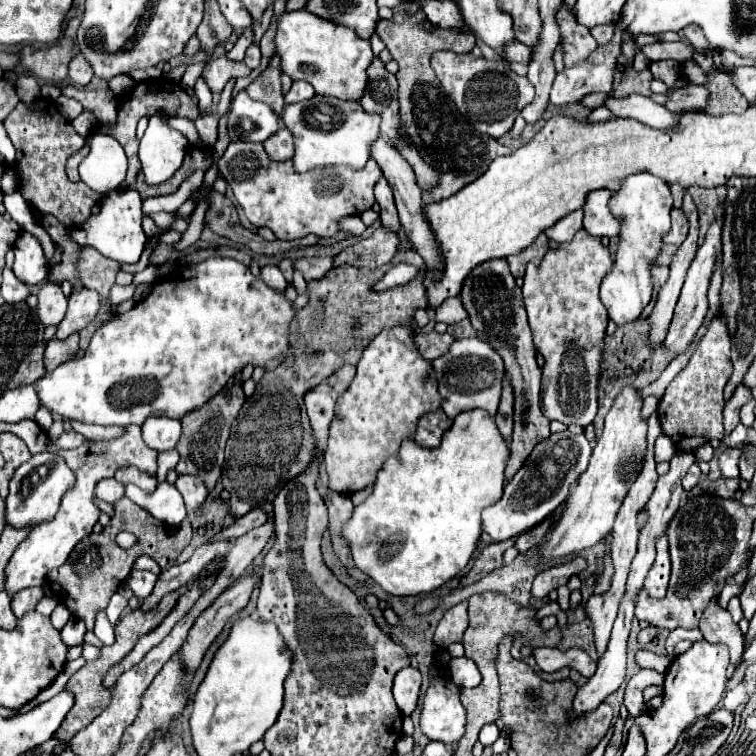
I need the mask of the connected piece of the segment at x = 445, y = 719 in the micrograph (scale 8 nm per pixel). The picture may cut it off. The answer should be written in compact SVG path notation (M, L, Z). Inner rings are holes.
M439 671L439 675L431 681L421 709L421 731L429 741L441 741L445 745L455 745L463 737L465 731L465 709L459 701L459 687L453 685L453 681L447 677L445 671Z

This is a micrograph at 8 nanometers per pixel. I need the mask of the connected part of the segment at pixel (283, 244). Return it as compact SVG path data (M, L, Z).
M211 191L209 197L211 197L211 207L209 207L207 217L205 217L207 227L221 237L227 237L235 243L241 243L241 245L249 247L255 253L275 255L275 253L285 253L291 247L315 245L315 241L321 241L321 237L317 237L317 235L307 235L307 237L297 239L297 241L281 241L281 239L265 241L261 235L255 235L255 233L247 231L245 227L241 227L241 223L237 219L235 205L225 195L219 195L219 193Z

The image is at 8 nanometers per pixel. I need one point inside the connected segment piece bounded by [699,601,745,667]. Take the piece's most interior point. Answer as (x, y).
(717, 626)

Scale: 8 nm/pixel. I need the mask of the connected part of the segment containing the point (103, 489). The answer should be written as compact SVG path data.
M105 479L105 481L99 481L99 485L95 487L95 495L101 501L115 503L115 501L125 497L125 487L115 479Z

